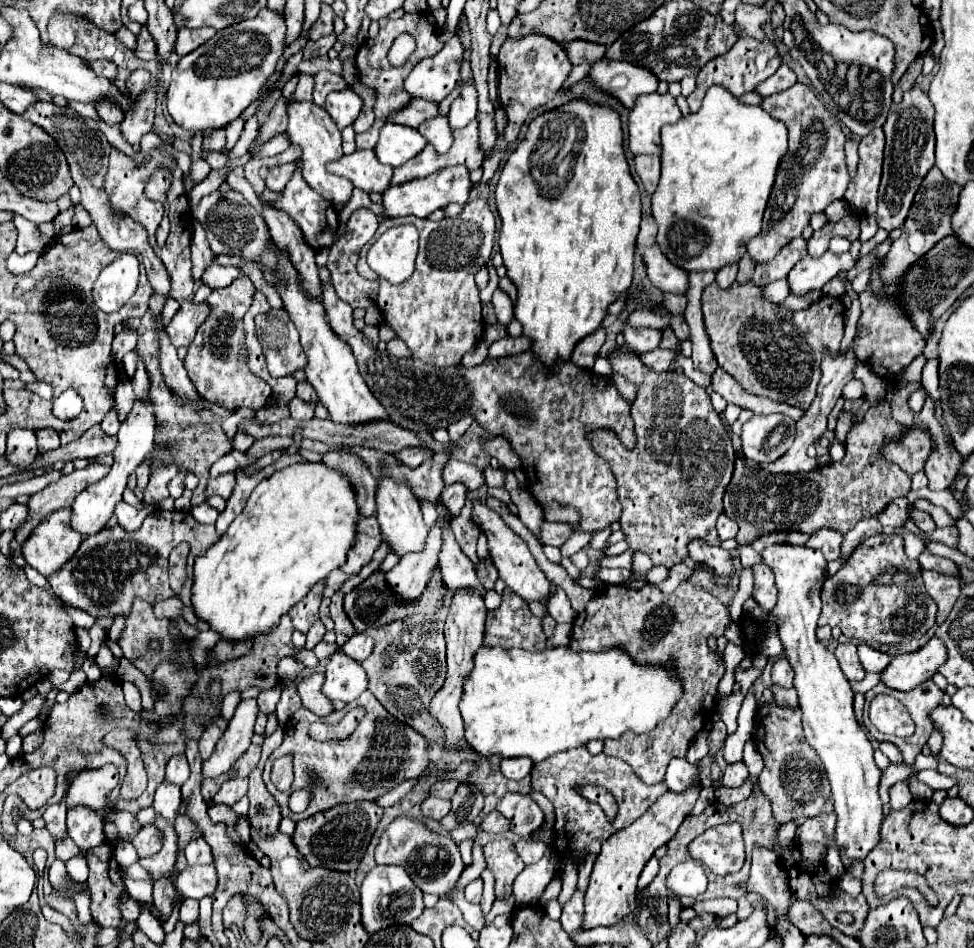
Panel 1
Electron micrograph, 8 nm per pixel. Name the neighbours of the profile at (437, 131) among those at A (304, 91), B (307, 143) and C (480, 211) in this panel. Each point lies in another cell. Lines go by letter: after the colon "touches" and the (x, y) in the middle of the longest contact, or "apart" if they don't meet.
A: apart
B: apart
C: apart

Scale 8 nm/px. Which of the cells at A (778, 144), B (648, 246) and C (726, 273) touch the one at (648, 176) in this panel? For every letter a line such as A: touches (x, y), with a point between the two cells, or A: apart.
A: touches (660, 174)
B: apart
C: apart

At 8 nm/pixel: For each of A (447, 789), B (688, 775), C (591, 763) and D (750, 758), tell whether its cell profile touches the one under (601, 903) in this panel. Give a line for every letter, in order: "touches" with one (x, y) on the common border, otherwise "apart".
A: apart
B: touches (684, 791)
C: touches (631, 822)
D: apart

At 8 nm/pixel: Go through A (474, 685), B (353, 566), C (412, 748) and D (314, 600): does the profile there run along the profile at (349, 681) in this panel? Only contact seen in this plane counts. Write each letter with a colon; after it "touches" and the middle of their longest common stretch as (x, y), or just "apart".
A: apart
B: apart
C: touches (356, 697)
D: apart

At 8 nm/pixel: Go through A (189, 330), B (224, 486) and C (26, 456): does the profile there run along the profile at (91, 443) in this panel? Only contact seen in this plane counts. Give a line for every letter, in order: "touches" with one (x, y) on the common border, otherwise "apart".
A: apart
B: apart
C: touches (31, 462)

